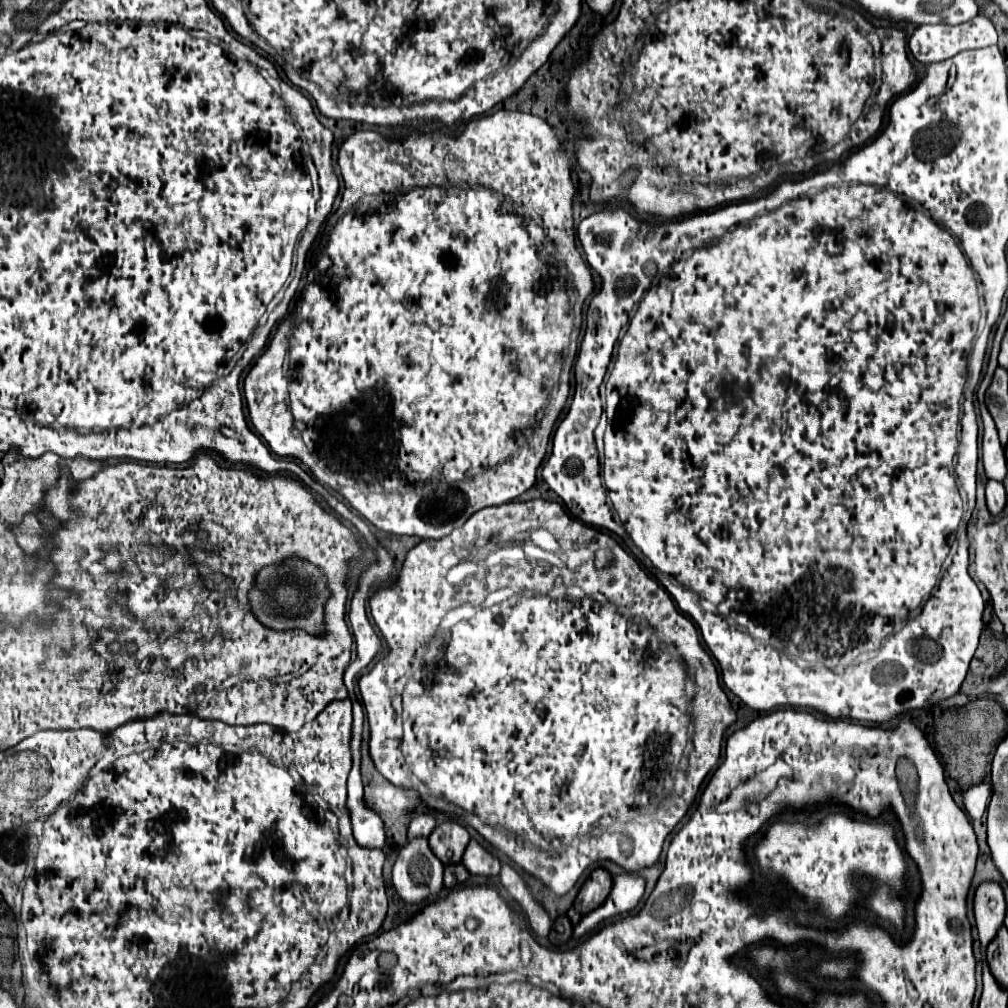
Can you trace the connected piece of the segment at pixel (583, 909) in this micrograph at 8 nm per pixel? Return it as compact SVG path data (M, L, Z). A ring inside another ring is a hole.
M595 869L591 873L591 877L585 881L585 885L581 887L573 907L567 913L571 923L577 925L577 921L581 921L581 917L591 913L599 905L603 905L605 899L609 897L609 893L611 893L611 887L613 887L611 875L605 869Z

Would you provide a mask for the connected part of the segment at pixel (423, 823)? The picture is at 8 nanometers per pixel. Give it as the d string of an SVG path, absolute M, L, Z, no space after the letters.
M419 815L409 825L409 839L413 837L429 837L429 833L435 829L435 819L431 815Z

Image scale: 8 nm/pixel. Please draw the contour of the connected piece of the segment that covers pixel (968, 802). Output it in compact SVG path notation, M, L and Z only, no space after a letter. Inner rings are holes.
M987 783L975 785L975 787L971 787L971 789L965 791L965 795L963 795L963 799L965 799L965 811L969 813L971 819L979 819L985 813L989 795L991 795L991 787Z

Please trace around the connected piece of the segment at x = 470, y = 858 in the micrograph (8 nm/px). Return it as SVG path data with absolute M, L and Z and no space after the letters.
M471 841L467 845L467 851L461 861L471 875L485 875L485 877L497 877L501 873L501 863L497 857L493 857L489 851L485 851L477 841Z

